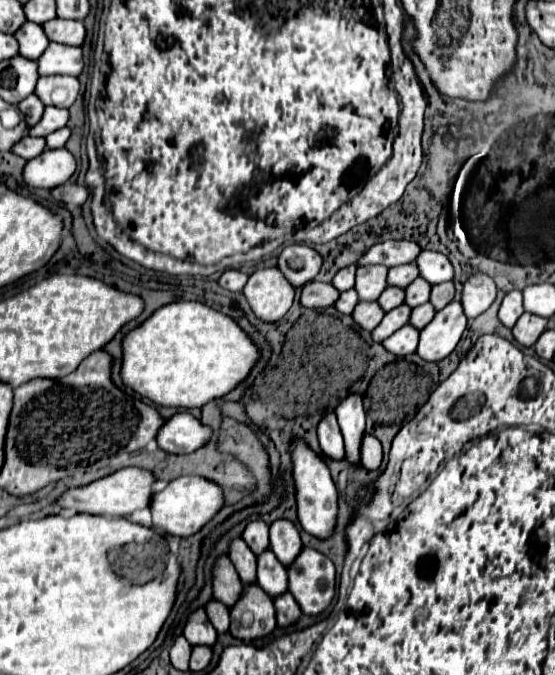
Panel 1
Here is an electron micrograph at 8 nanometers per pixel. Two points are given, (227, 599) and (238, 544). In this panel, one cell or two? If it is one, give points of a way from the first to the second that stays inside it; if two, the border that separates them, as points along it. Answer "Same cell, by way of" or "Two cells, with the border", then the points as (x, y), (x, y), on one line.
Two cells, with the border (229, 556), (230, 560), (232, 561), (232, 564), (234, 564), (235, 566), (235, 569), (238, 571), (242, 584), (244, 584), (245, 587)

